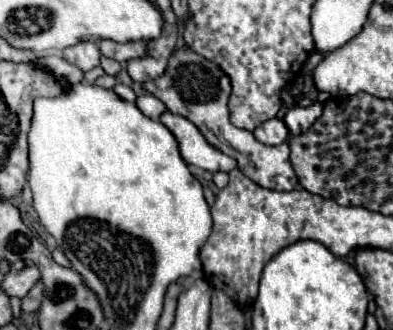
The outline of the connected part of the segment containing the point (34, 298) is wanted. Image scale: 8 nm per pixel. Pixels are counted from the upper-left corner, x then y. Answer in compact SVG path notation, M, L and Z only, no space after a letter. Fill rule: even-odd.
M39 281L39 283L21 299L21 303L23 303L21 309L23 309L25 313L33 313L33 311L39 309L41 301L43 301L43 283Z

